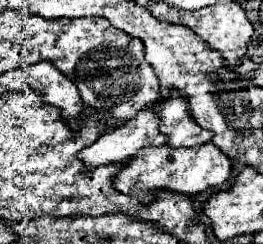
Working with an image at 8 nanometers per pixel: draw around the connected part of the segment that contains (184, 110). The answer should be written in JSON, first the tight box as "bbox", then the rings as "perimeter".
{"bbox":[159,96,213,146],"perimeter":[[[169,96],[159,100],[159,130],[169,136],[169,146],[199,146],[205,142],[211,142],[213,134],[211,130],[203,130],[195,118],[189,114],[187,100],[179,96]]]}

